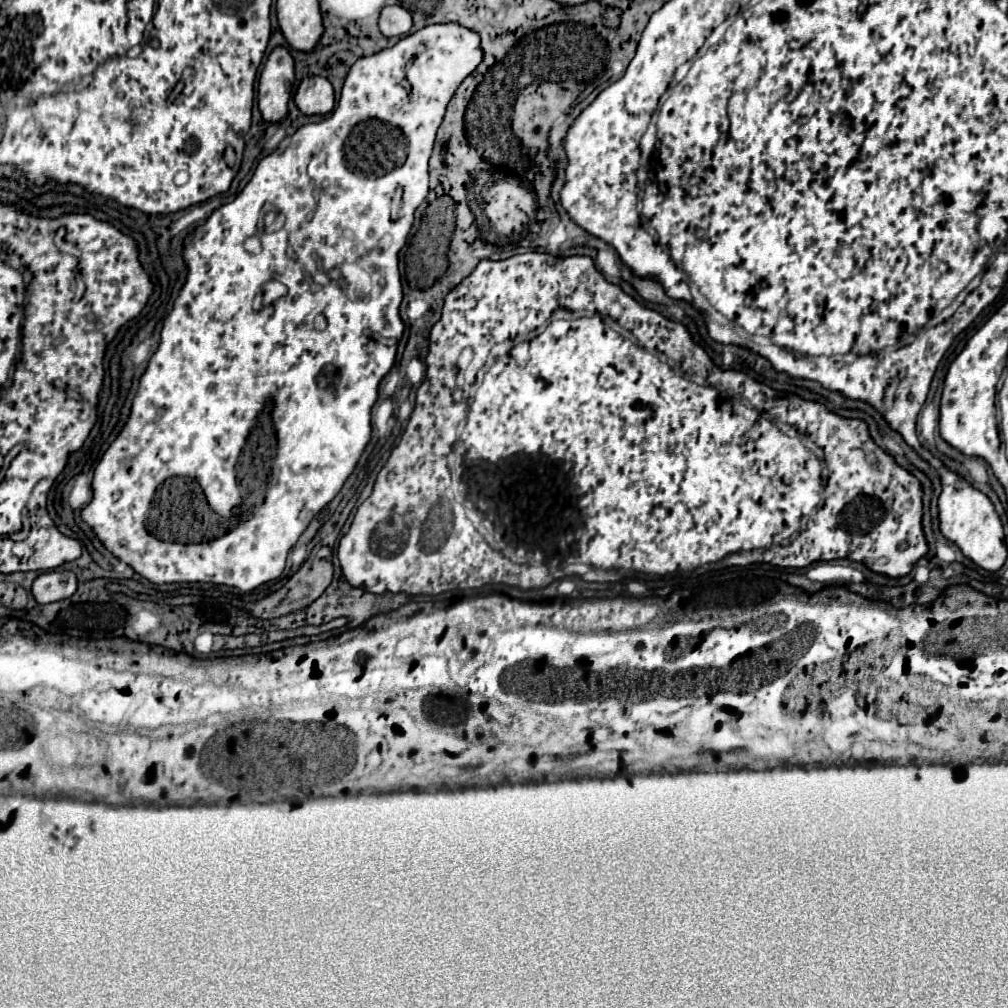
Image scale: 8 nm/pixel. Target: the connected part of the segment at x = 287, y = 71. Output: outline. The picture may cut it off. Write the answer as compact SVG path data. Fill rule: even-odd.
M277 47L267 57L259 77L259 111L263 121L281 123L289 115L289 99L295 81L293 57L285 47Z

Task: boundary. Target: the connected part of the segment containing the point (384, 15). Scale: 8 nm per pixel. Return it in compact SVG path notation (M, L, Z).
M389 5L381 11L379 17L379 29L385 37L397 37L397 35L407 35L413 25L411 13L399 5Z

